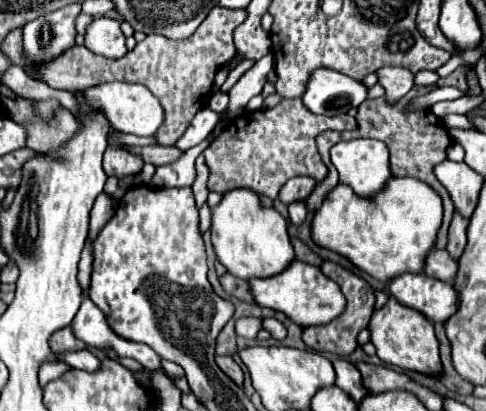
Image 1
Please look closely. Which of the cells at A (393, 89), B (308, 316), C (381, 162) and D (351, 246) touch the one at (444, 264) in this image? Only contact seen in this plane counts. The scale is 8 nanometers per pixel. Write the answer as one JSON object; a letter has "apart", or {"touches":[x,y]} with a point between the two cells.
{"A":"apart","B":"apart","C":"apart","D":{"touches":[426,260]}}

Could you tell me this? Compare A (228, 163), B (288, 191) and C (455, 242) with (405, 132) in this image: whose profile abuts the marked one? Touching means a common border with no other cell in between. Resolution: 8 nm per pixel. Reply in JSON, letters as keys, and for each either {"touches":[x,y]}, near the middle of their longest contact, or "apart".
{"A":{"touches":[319,152]},"B":{"touches":[312,191]},"C":{"touches":[451,218]}}

